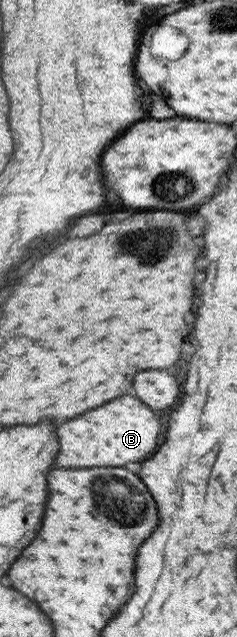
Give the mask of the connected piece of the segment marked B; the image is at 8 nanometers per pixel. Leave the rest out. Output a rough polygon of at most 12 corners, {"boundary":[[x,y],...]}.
{"boundary":[[126,395],[60,427],[62,467],[156,453],[160,421]]}

